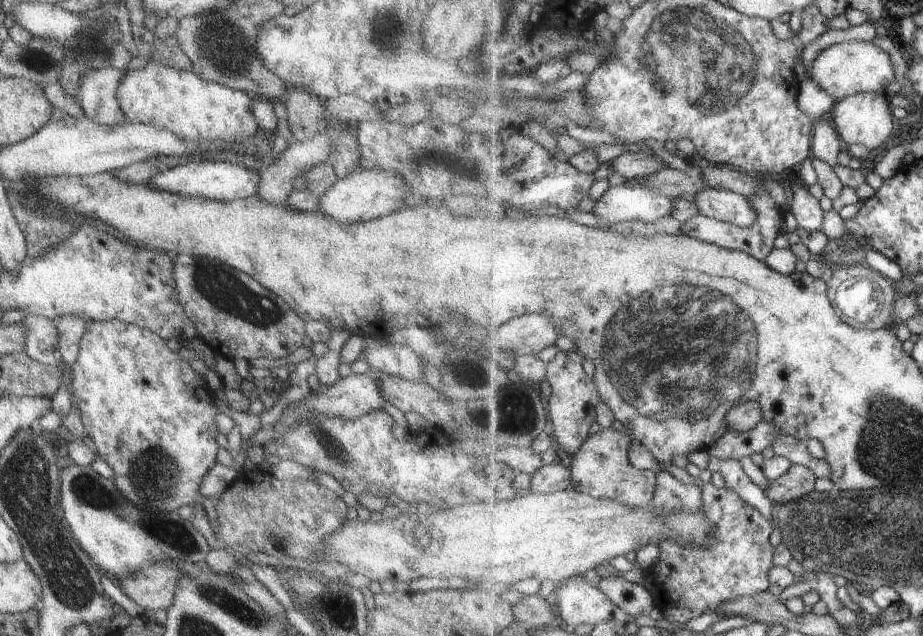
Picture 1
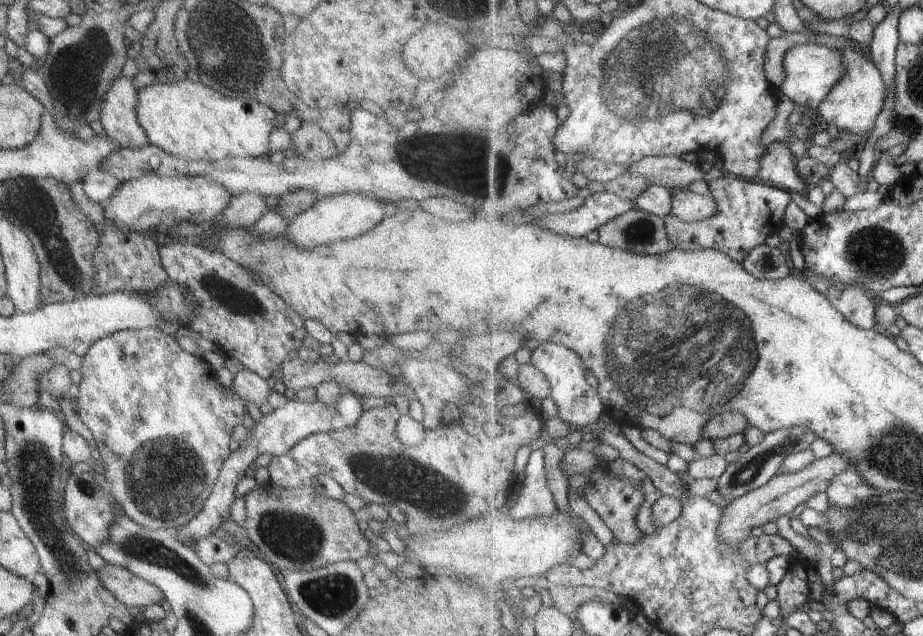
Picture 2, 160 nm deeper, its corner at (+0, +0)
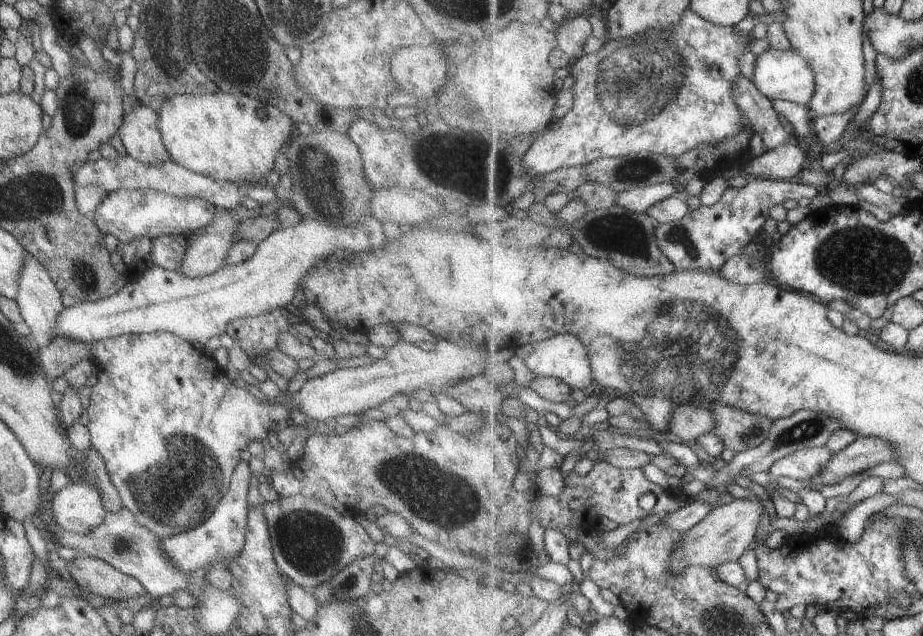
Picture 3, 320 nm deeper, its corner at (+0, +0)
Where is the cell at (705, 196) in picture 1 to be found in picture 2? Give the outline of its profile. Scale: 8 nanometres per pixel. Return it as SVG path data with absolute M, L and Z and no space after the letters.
M681 190L673 195L673 210L670 216L683 221L701 221L713 218L719 212L715 198L695 194L691 190Z

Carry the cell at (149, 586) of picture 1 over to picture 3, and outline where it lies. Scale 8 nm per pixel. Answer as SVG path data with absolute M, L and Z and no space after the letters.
M77 556L66 562L72 582L111 600L134 599L145 594L143 585L95 557Z

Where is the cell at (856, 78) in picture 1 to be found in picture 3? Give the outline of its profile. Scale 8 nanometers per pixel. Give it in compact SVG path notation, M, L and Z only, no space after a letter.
M770 47L756 58L756 65L750 78L762 95L771 100L788 100L809 107L816 89L816 76L809 59L801 56L793 48L786 53Z

